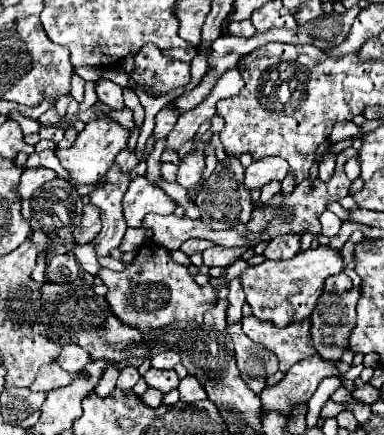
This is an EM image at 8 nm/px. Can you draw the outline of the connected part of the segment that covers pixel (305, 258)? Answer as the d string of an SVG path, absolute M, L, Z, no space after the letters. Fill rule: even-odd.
M316 247L308 251L300 251L292 259L280 259L280 261L264 261L260 265L248 267L242 275L242 287L246 291L246 303L252 307L254 317L262 321L272 321L274 325L288 325L298 319L306 319L318 295L322 293L324 279L330 275L336 275L344 269L342 255L338 249L332 247Z

